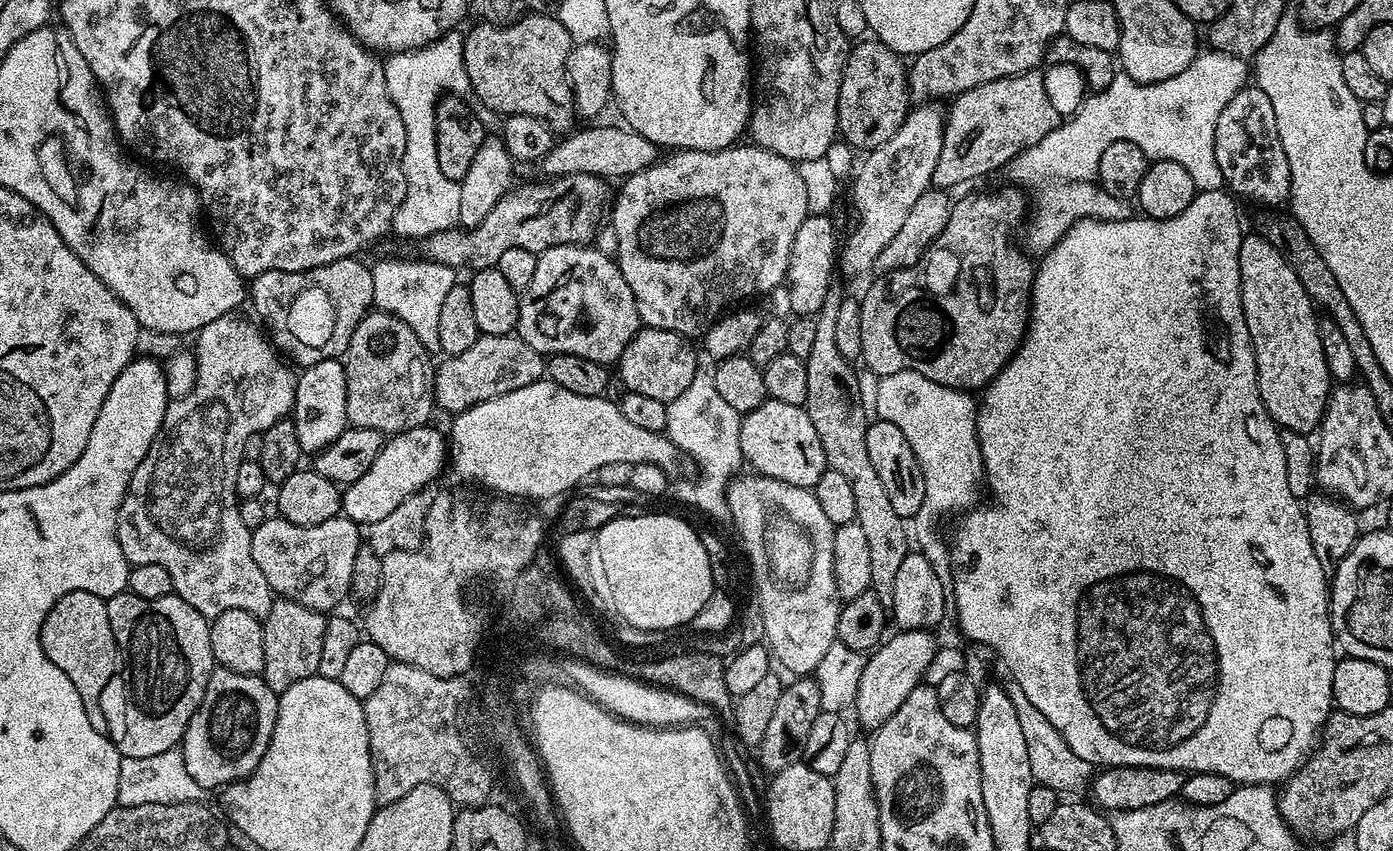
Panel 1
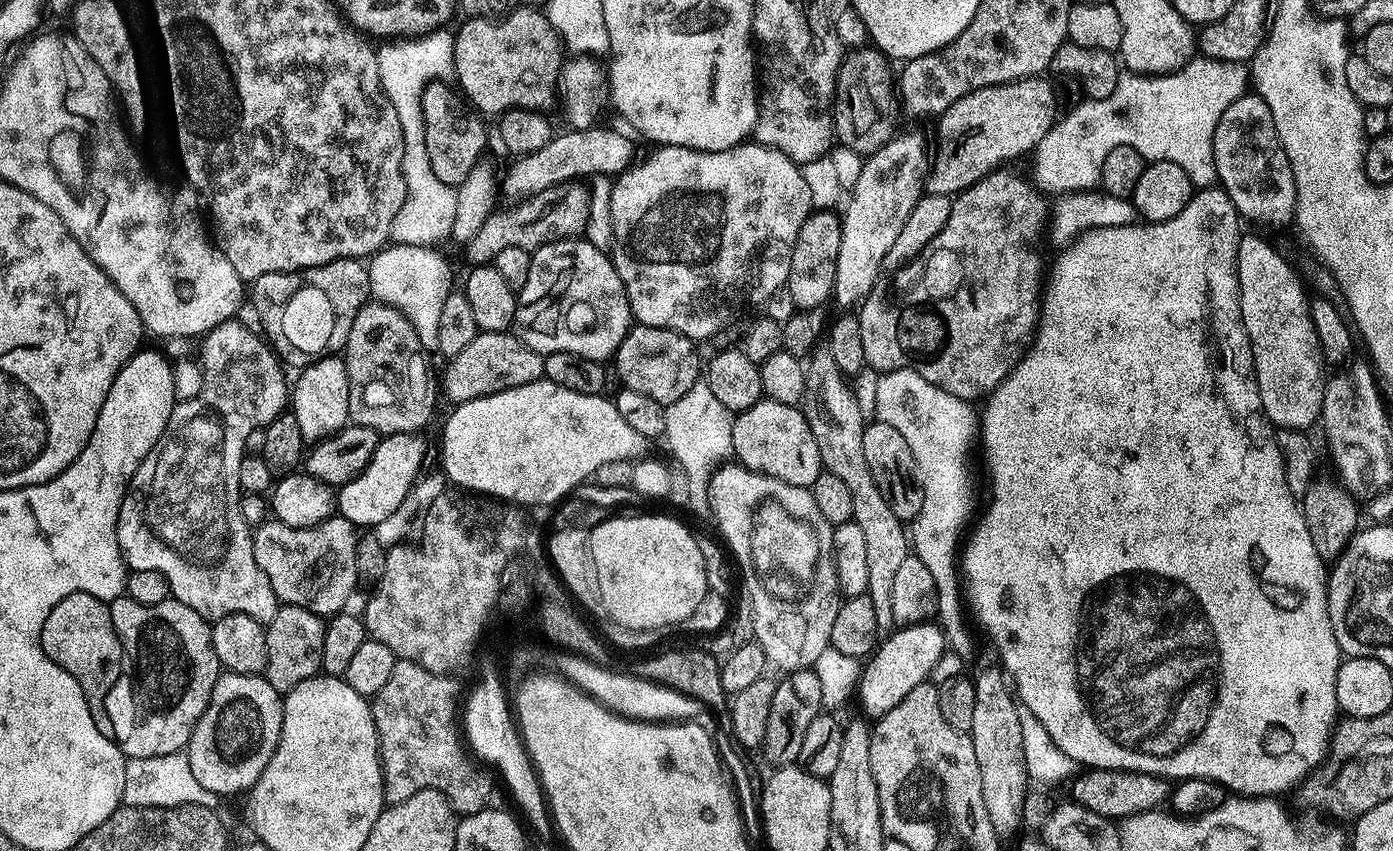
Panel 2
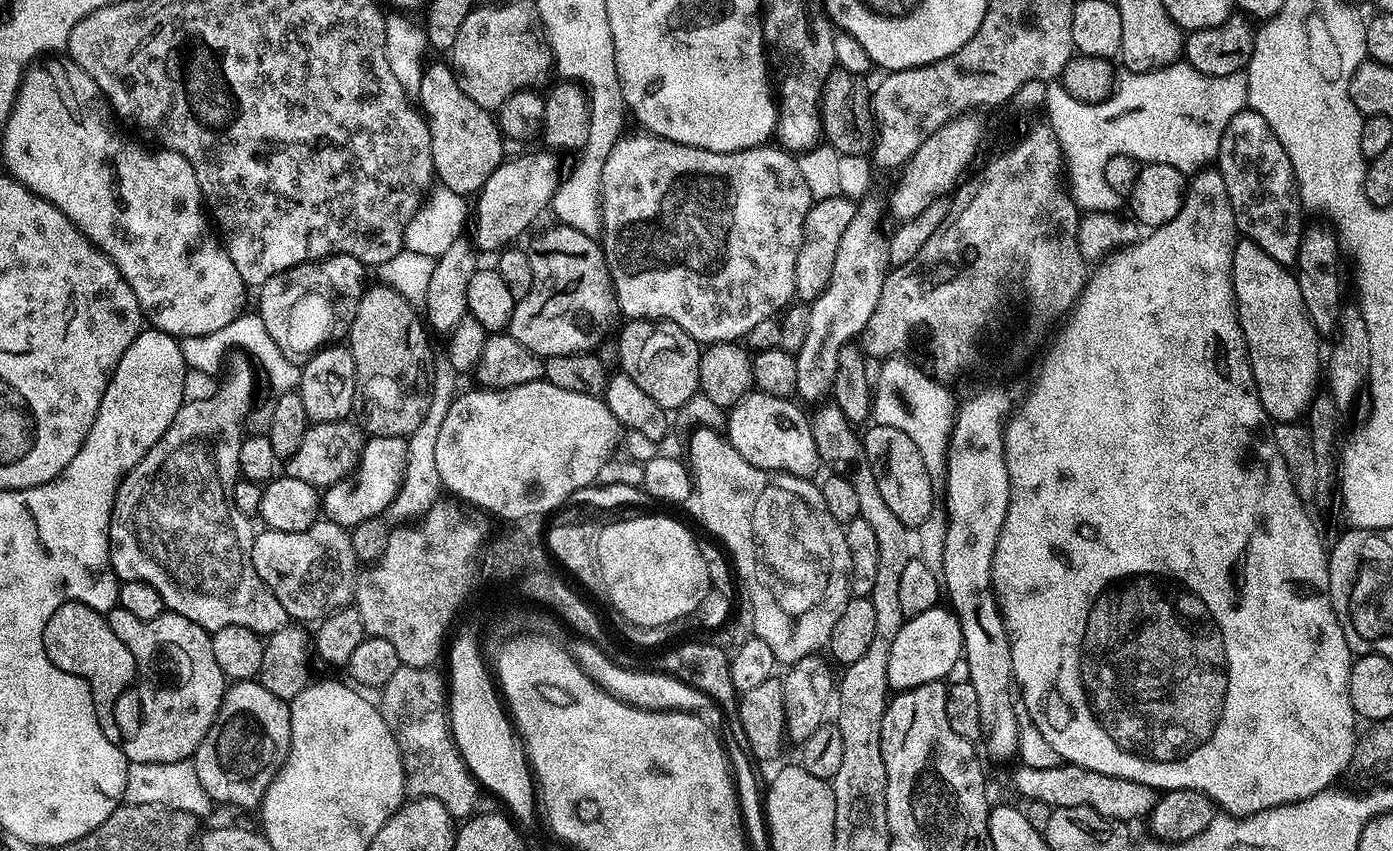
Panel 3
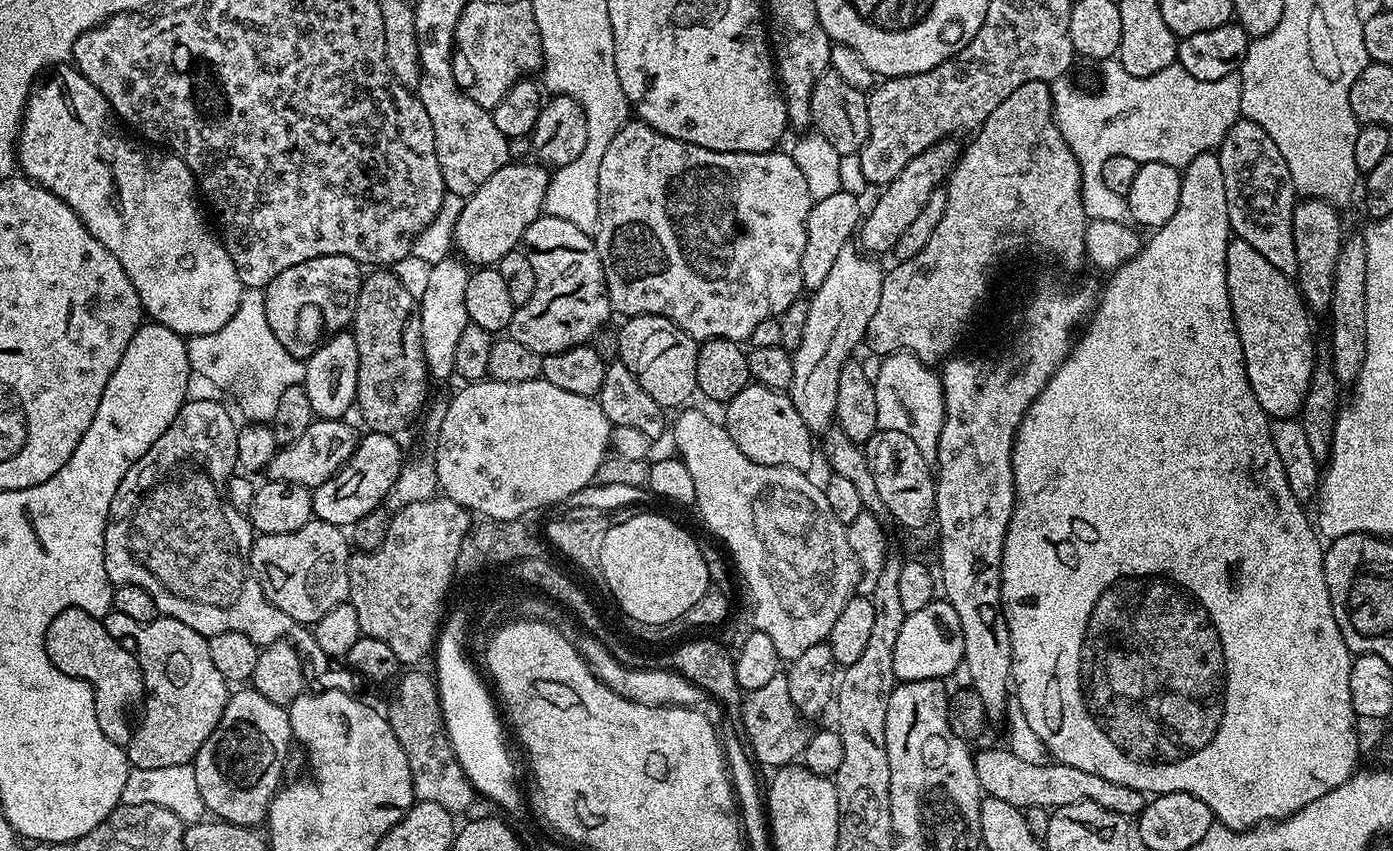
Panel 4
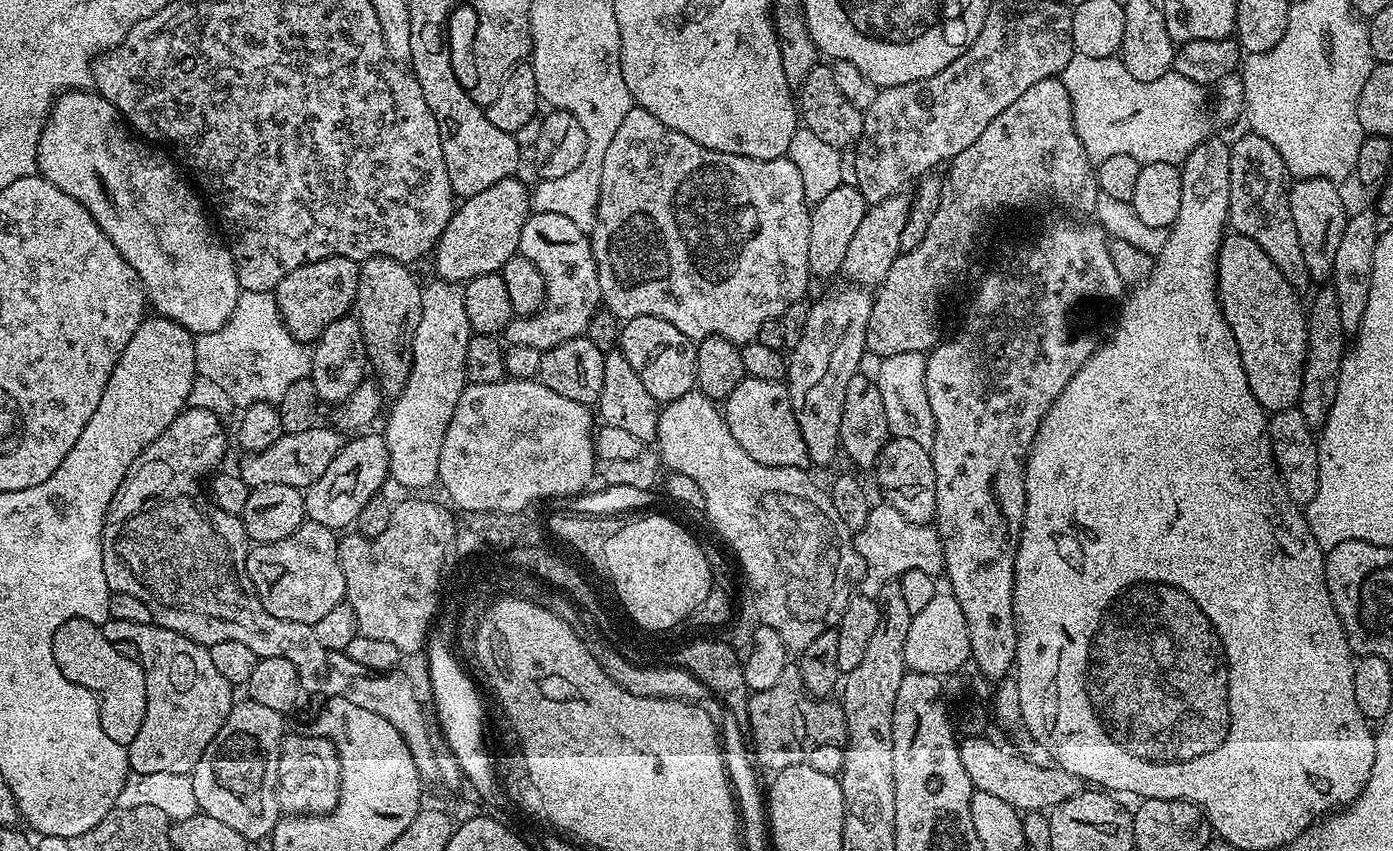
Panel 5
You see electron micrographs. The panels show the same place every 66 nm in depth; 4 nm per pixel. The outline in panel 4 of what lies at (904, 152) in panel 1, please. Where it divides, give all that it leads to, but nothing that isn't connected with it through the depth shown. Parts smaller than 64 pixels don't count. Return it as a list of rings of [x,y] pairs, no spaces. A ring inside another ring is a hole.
[[[855,243],[842,246],[838,262],[834,262],[826,282],[811,293],[808,300],[806,330],[802,330],[802,346],[792,353],[794,382],[790,395],[802,422],[809,432],[823,434],[833,425],[838,402],[838,378],[842,366],[853,359],[856,347],[861,347],[867,337],[870,318],[878,310],[878,298],[882,298],[882,282],[886,272],[875,264]]]

